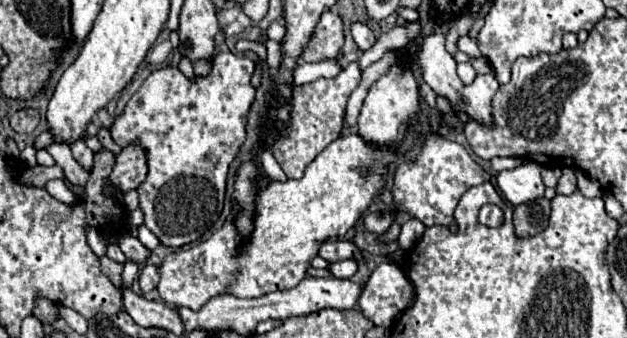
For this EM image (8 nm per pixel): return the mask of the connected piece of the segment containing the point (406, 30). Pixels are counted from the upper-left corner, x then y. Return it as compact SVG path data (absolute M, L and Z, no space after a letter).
M409 22L407 26L395 26L393 30L385 32L379 36L379 40L375 42L373 48L369 48L367 52L363 52L361 60L359 60L359 68L365 70L367 66L371 66L373 62L377 62L389 48L397 46L407 46L411 40L415 40L419 36L419 22Z

